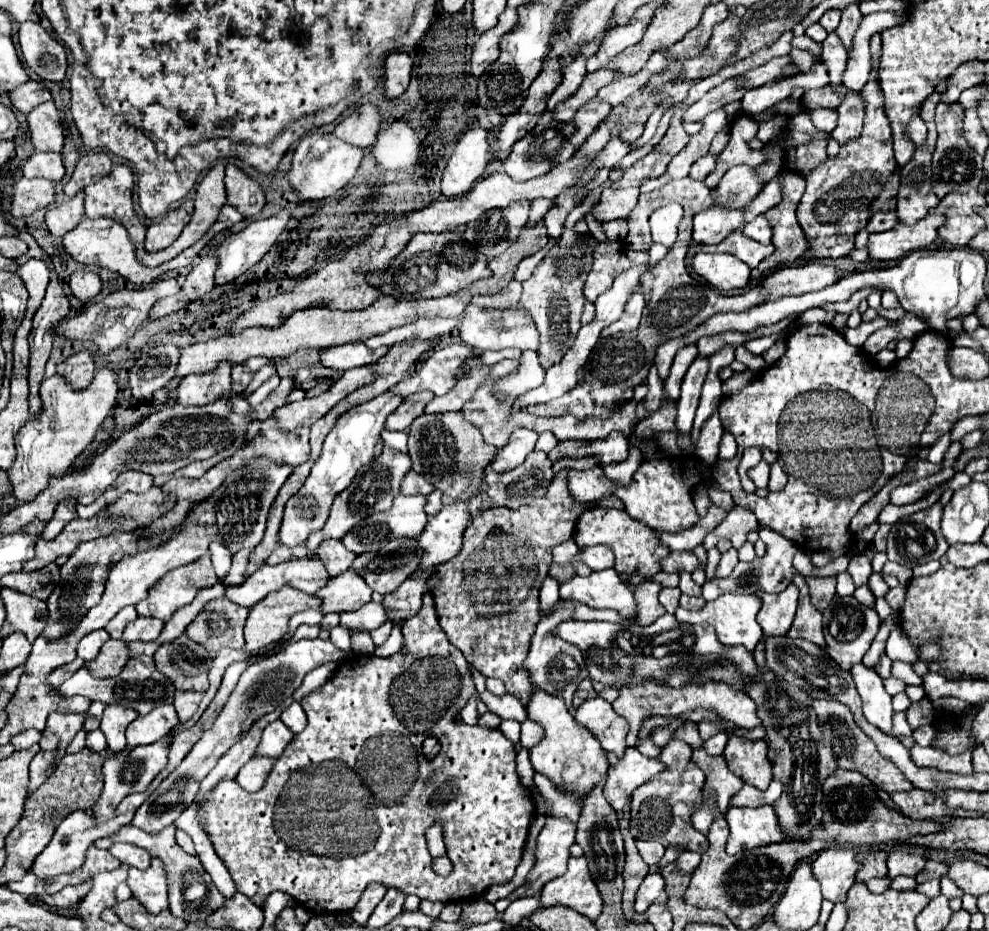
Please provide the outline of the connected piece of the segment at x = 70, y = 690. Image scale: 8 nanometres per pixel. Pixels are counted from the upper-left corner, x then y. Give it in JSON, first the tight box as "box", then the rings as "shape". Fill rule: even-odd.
{"box":[60,656,174,714],"shape":[[[136,656],[130,658],[130,662],[124,666],[122,674],[116,678],[106,678],[106,680],[96,680],[94,676],[90,676],[90,672],[86,668],[80,668],[76,674],[72,674],[62,686],[60,686],[60,694],[70,698],[70,696],[86,696],[90,700],[100,700],[104,704],[118,704],[124,708],[132,708],[140,714],[148,714],[152,708],[158,708],[166,702],[174,700],[174,684],[170,682],[170,678],[166,678],[164,674],[160,674],[154,666],[154,660],[150,656]]]}

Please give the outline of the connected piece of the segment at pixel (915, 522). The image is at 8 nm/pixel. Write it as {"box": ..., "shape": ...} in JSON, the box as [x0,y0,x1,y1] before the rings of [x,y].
{"box":[886,502,948,568],"shape":[[[936,502],[930,508],[916,512],[912,516],[904,516],[896,524],[892,524],[892,530],[888,534],[888,550],[886,550],[888,560],[894,560],[894,562],[910,566],[910,568],[924,564],[928,560],[940,560],[940,556],[944,556],[946,550],[948,550],[948,542],[946,542],[946,538],[942,536],[942,530],[940,530],[942,508],[944,506],[940,502]]]}

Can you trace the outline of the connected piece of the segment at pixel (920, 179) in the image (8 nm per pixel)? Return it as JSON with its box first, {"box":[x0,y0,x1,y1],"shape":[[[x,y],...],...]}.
{"box":[896,94,940,224],"shape":[[[932,94],[930,98],[926,98],[926,102],[922,104],[922,110],[920,110],[920,116],[922,120],[926,122],[928,128],[928,136],[926,140],[926,146],[920,146],[914,154],[914,158],[902,166],[902,182],[900,182],[900,194],[898,194],[898,208],[896,208],[896,214],[898,214],[898,220],[902,224],[916,224],[918,220],[922,220],[928,210],[936,208],[938,206],[938,198],[936,194],[932,194],[932,170],[930,170],[930,162],[932,162],[932,152],[934,152],[934,146],[936,146],[936,125],[935,125],[935,110],[936,104],[940,102],[940,94]]]}

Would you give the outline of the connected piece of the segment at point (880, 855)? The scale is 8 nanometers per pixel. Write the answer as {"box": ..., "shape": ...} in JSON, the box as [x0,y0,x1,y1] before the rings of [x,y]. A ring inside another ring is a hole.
{"box":[856,850,888,882],"shape":[[[884,850],[860,852],[858,862],[862,862],[862,870],[858,870],[856,874],[856,882],[868,882],[870,878],[884,878],[888,874],[886,856],[888,854]]]}

